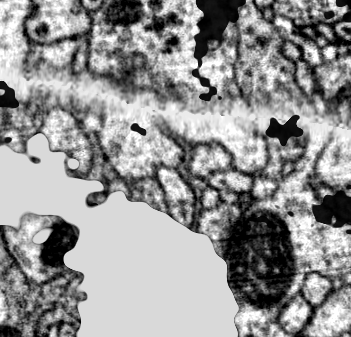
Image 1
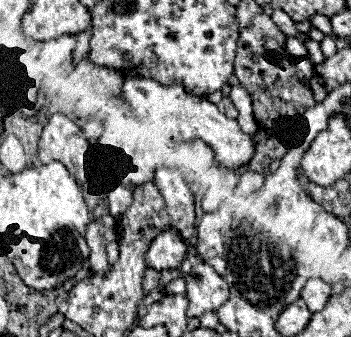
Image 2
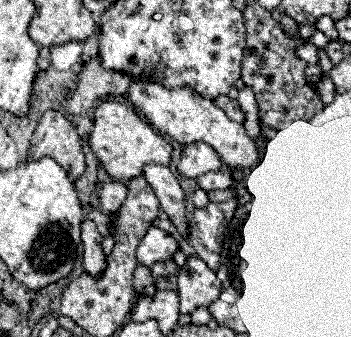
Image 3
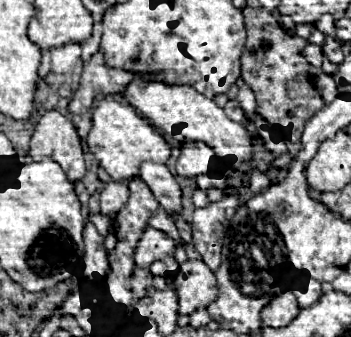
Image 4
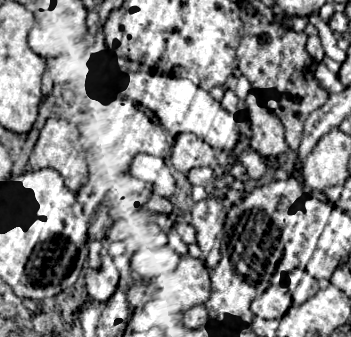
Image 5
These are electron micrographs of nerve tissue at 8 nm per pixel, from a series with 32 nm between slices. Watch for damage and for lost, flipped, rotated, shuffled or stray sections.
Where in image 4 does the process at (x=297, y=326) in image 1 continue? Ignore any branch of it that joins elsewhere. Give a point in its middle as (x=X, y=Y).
(x=279, y=314)

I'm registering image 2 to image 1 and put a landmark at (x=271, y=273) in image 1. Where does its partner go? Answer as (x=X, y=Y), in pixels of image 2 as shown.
(x=272, y=278)

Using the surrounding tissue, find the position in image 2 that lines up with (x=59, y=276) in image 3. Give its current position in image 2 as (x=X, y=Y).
(x=66, y=281)

